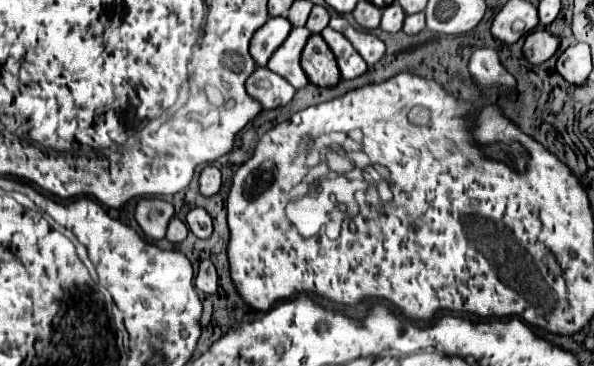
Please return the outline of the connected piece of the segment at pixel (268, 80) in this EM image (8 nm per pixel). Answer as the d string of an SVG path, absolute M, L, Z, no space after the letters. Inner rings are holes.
M256 67L246 81L246 91L264 109L276 109L286 105L294 97L294 87L280 75L272 73L268 67Z

